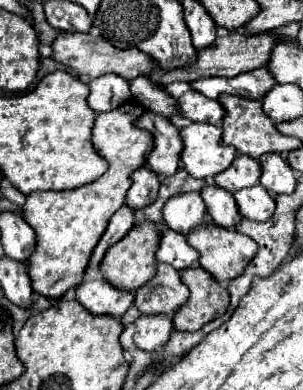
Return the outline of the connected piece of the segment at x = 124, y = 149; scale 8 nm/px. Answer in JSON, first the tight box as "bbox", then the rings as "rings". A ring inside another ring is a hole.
{"bbox":[23,100,153,298],"rings":[[[127,100],[125,104],[121,104],[121,108],[97,114],[97,120],[93,126],[93,146],[109,162],[109,170],[101,178],[97,178],[95,182],[85,184],[81,188],[75,188],[75,190],[33,192],[27,196],[27,202],[23,206],[23,218],[25,218],[25,222],[31,224],[31,228],[37,234],[37,248],[35,248],[33,256],[29,258],[29,276],[31,276],[31,284],[33,284],[35,292],[57,298],[57,296],[63,296],[71,286],[81,284],[85,264],[89,262],[89,252],[93,252],[97,240],[101,238],[101,232],[107,228],[109,218],[125,204],[125,194],[131,184],[131,174],[145,166],[149,148],[153,150],[153,136],[149,132],[141,130],[139,126],[135,126],[137,116],[141,116],[141,114],[143,114],[143,108],[141,108],[141,104],[137,104],[137,100]]]}

